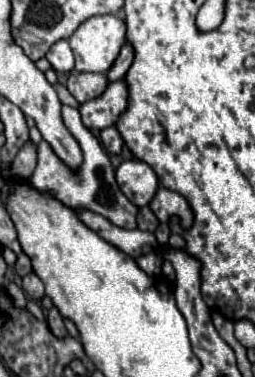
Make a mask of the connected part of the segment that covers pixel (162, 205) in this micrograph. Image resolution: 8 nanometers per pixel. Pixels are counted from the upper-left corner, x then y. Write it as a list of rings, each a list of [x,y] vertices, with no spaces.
[[[159,187],[157,195],[151,199],[149,203],[151,211],[157,215],[157,219],[161,223],[167,223],[169,217],[179,217],[181,219],[181,227],[189,229],[193,225],[193,215],[191,215],[191,207],[187,203],[187,199],[183,195],[179,195],[177,191]]]

